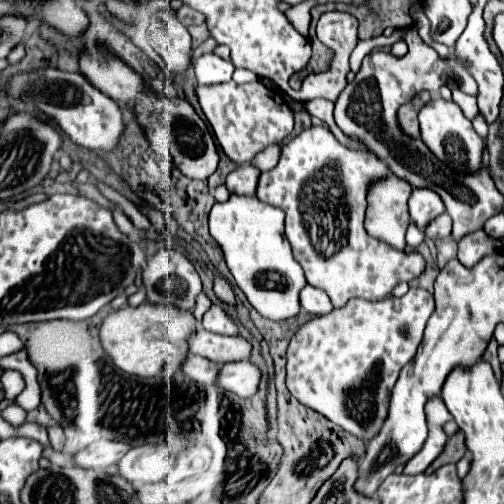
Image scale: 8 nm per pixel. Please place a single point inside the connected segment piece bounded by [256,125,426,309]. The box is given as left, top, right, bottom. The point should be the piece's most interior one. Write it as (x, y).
(322, 186)

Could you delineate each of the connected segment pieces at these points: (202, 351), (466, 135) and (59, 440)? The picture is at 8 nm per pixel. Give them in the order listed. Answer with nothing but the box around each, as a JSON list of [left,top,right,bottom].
[[188,325,250,363],[418,99,484,173],[46,427,64,451]]

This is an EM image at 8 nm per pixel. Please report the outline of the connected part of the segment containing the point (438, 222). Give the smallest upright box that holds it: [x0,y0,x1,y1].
[424,213,452,239]

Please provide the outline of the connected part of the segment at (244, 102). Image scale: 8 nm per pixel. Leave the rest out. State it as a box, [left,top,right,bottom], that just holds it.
[196,81,294,165]

